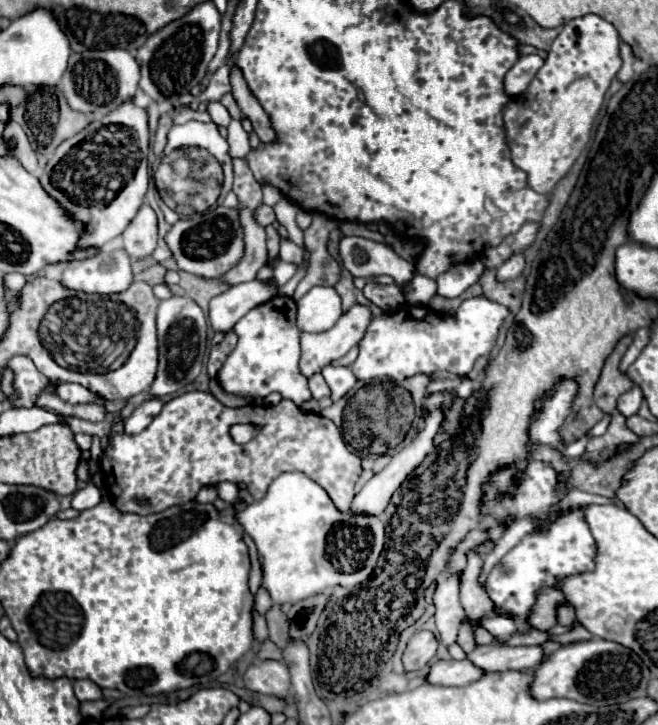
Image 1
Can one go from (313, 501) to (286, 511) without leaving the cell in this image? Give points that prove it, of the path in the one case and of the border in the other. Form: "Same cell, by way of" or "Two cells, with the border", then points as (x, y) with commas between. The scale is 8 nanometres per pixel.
Same cell, by way of (301, 515)

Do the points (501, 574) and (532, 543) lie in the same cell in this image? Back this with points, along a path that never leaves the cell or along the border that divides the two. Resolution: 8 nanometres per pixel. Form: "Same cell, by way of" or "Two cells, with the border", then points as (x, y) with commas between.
Same cell, by way of (516, 556)

